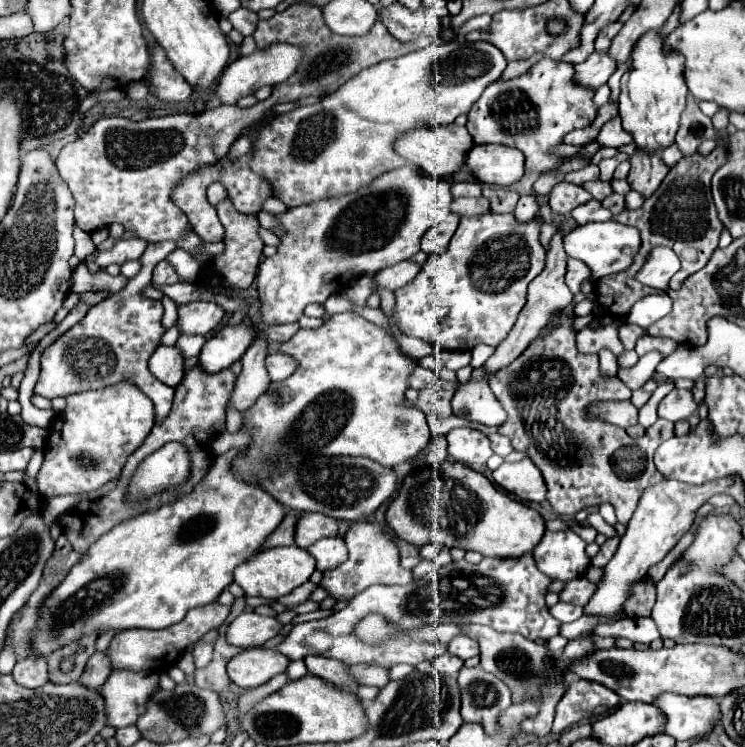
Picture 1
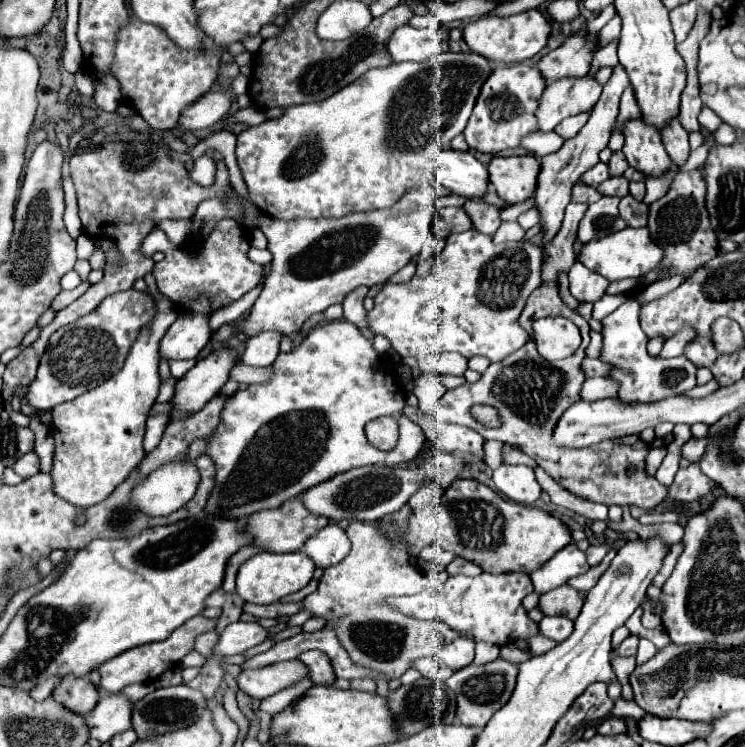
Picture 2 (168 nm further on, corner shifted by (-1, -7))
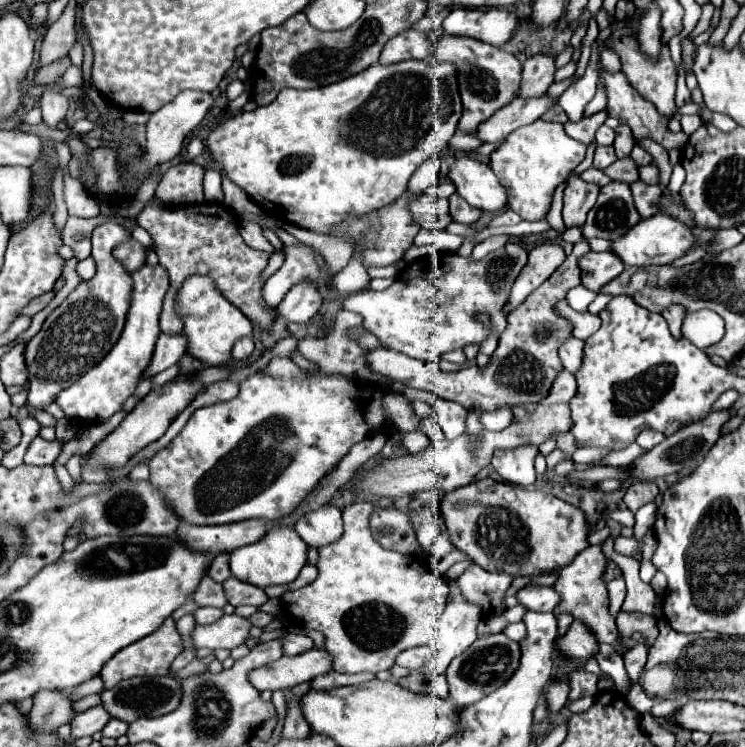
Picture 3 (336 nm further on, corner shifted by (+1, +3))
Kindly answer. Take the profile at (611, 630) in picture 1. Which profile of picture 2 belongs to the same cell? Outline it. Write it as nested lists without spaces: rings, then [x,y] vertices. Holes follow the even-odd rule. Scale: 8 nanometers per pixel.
[[[631,634],[623,640],[623,644],[619,646],[619,652],[617,652],[617,654],[621,654],[621,656],[631,656],[631,654],[637,652],[637,644],[639,644],[639,638]]]

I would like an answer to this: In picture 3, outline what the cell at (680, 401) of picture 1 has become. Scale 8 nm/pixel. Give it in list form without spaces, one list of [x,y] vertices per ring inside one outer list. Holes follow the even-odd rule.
[[[643,430],[643,432],[639,434],[639,438],[637,438],[637,444],[639,444],[643,450],[651,450],[651,448],[657,446],[663,438],[665,438],[665,436],[661,436],[661,434],[655,432],[655,430]]]

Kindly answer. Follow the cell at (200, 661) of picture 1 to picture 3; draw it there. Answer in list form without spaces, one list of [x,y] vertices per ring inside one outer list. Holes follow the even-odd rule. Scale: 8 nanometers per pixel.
[[[205,606],[205,608],[197,608],[197,610],[195,610],[195,620],[197,620],[199,624],[217,622],[221,616],[223,616],[223,610],[221,610],[221,608],[213,608],[213,606]]]

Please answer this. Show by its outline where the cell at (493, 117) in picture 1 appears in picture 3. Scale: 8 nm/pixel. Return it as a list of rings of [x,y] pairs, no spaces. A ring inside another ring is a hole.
[[[433,36],[433,62],[453,62],[457,66],[457,82],[459,94],[463,102],[463,116],[459,126],[463,132],[473,132],[479,122],[493,116],[499,108],[507,106],[521,82],[521,64],[513,54],[507,54],[491,44],[477,42],[475,38],[453,38],[453,36]]]

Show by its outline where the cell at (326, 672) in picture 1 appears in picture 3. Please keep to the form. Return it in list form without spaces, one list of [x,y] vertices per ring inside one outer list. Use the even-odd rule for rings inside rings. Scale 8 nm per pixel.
[[[283,634],[281,642],[283,642],[283,654],[287,656],[295,656],[313,648],[313,640],[301,634]]]

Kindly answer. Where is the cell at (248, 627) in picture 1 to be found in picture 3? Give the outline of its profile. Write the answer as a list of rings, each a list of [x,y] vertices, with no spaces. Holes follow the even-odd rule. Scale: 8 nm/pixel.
[[[223,614],[213,624],[207,624],[207,626],[195,624],[191,638],[193,638],[195,648],[209,648],[209,650],[229,648],[229,650],[233,650],[235,646],[239,646],[247,640],[249,630],[251,630],[251,622],[247,618],[241,618],[237,614]]]

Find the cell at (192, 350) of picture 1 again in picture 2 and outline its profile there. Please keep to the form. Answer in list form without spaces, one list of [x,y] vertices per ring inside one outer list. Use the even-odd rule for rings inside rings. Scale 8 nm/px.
[[[191,358],[191,360],[171,360],[171,362],[169,362],[171,374],[173,374],[173,376],[183,376],[195,362],[197,362],[195,358]]]

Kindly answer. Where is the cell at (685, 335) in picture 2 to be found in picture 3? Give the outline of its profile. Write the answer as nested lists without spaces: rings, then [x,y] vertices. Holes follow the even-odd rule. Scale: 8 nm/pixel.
[[[699,310],[683,318],[683,336],[695,346],[705,349],[717,344],[723,336],[723,320],[713,310]]]

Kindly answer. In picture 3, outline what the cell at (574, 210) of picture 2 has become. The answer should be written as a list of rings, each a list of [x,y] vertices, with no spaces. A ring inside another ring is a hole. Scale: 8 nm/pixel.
[[[579,174],[569,176],[565,196],[563,196],[563,220],[567,228],[571,226],[581,228],[585,224],[585,216],[593,206],[593,202],[597,200],[599,190],[601,188],[597,184],[585,182]]]

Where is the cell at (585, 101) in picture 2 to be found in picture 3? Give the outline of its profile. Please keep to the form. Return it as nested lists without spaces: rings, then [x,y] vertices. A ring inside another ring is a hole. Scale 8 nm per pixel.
[[[539,96],[529,100],[517,98],[509,102],[509,106],[497,110],[493,118],[481,122],[481,126],[477,126],[477,134],[471,134],[471,136],[479,138],[481,142],[499,142],[519,126],[531,124],[537,118],[541,118],[541,114],[555,104],[557,104],[557,98],[549,98],[549,96]]]

